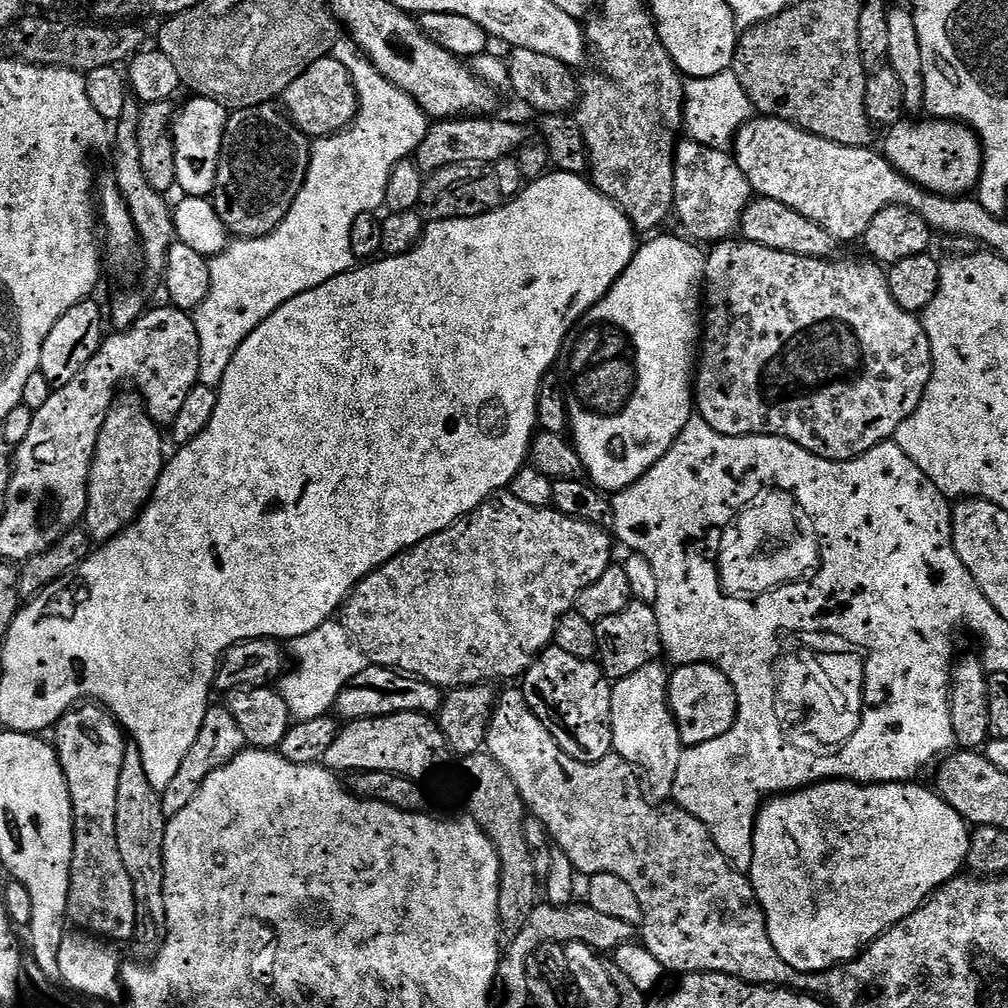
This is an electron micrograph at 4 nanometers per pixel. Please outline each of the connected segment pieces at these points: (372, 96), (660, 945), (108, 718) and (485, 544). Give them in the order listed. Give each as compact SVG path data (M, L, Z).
M351 39L339 40L332 56L346 66L348 78L356 87L356 117L347 128L333 136L319 137L312 144L312 157L302 190L284 221L270 235L260 236L256 240L233 239L223 252L209 259L210 294L206 294L206 302L202 302L194 313L200 347L198 374L200 384L206 387L219 389L226 366L230 366L230 358L234 358L238 346L242 346L242 342L246 342L246 338L254 334L254 330L258 330L258 326L262 326L262 322L266 322L274 310L290 302L290 298L306 294L306 290L314 290L314 286L322 286L322 282L330 282L338 274L354 267L350 250L350 226L354 226L354 218L363 212L376 212L384 208L386 182L390 182L394 166L409 159L428 133L430 118L420 109L418 102L394 86L394 82L378 74L375 66Z
M519 687L512 688L509 692L501 691L499 693L496 706L492 709L492 718L488 721L486 752L513 779L520 798L524 800L525 809L544 824L545 830L548 831L551 837L552 844L557 849L565 852L577 873L582 874L584 872L585 877L597 876L598 874L614 874L614 878L622 878L622 882L627 882L630 885L630 890L634 890L634 895L638 898L638 906L642 906L642 918L644 919L642 943L654 958L658 958L658 962L664 967L665 973L721 972L739 980L755 981L758 984L776 986L781 983L780 971L782 971L782 965L780 955L776 953L774 946L770 942L770 934L764 921L764 912L754 899L751 879L745 873L736 871L728 863L727 858L718 850L718 846L714 846L714 838L706 830L706 826L702 826L702 822L698 822L698 818L694 818L694 814L690 814L678 806L672 806L672 808L657 806L653 801L647 799L645 789L642 787L632 765L626 763L623 758L615 754L602 758L593 764L583 764L574 758L570 758L570 754L563 752L558 746L558 742L554 742L550 730L546 730L546 726L542 726L542 722L532 713L523 691Z
M85 702L71 708L54 726L56 757L66 778L72 803L72 865L67 919L79 931L104 942L131 941L134 934L134 886L122 866L116 837L118 777L126 733L107 708Z
M501 490L496 495L488 497L469 516L463 516L446 530L418 542L405 552L399 552L393 560L374 570L362 582L358 582L356 588L344 601L338 613L338 620L344 625L346 634L350 634L350 638L358 646L358 650L364 655L369 665L395 668L397 672L416 676L441 690L508 680L511 676L520 678L527 672L536 657L553 643L558 618L562 618L562 614L573 611L578 594L582 594L582 590L586 590L590 582L598 582L598 578L602 578L602 574L606 574L606 570L613 567L612 544L614 545L613 537L597 524L575 520L556 511L553 507L526 506L518 502L518 498L514 498L511 490Z

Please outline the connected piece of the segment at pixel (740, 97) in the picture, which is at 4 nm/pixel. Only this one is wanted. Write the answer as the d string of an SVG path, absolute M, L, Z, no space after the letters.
M731 70L702 78L689 79L684 85L684 118L683 127L688 127L687 135L704 147L728 152L733 147L740 127L753 119L754 109L746 90L742 90L742 82Z

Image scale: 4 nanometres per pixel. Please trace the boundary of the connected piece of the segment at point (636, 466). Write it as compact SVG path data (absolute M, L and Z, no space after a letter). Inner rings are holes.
M656 234L651 238L637 247L635 254L632 255L632 260L626 266L626 270L621 274L621 276L616 279L614 286L608 293L602 297L599 302L590 309L589 312L582 319L580 319L572 331L569 332L567 338L564 340L564 347L560 349L560 358L558 361L558 368L564 371L564 376L562 375L562 384L566 389L566 399L568 401L568 426L570 429L570 440L576 449L576 453L582 458L584 463L584 471L586 473L587 479L591 483L595 484L601 492L605 494L615 494L621 492L626 486L630 486L634 482L638 482L638 478L642 478L642 474L646 474L650 469L652 469L660 459L667 454L673 446L676 445L676 439L678 434L682 434L682 430L686 426L686 422L692 415L694 415L694 361L698 356L698 341L702 336L702 293L704 290L704 261L706 259L706 252L699 243L693 242L691 239L685 238L683 235L679 236L660 236L664 234Z

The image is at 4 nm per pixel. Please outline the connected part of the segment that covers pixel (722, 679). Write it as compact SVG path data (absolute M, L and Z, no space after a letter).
M682 664L675 671L668 678L668 708L678 728L681 745L693 748L714 738L722 738L736 721L736 691L730 678L712 664Z

